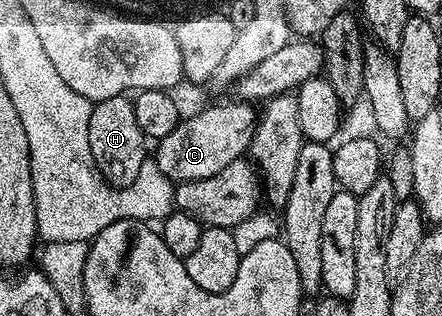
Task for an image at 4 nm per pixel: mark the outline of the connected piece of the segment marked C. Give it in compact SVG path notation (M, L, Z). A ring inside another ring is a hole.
M232 103L213 104L194 116L186 115L171 134L156 141L157 168L164 179L177 182L211 178L211 174L219 174L223 166L231 166L231 162L242 159L248 153L259 112L252 103Z

